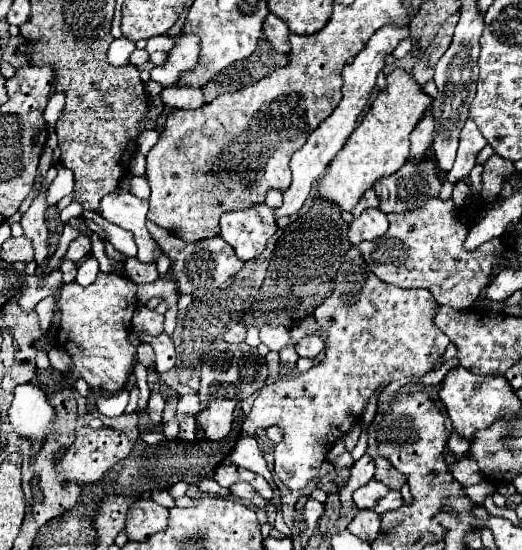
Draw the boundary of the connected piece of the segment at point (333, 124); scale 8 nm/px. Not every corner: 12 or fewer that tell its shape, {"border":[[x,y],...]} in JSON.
{"border":[[408,23],[380,27],[342,69],[342,101],[292,155],[276,217],[296,213],[358,125]]}

